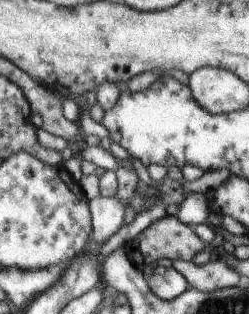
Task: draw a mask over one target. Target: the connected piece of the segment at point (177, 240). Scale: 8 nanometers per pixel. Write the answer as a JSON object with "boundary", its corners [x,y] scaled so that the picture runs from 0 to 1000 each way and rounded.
{"boundary":[[[699,685],[614,707],[558,745],[550,771],[554,803],[586,844],[647,822],[767,831],[827,790],[827,771],[779,742],[767,717],[723,707]]]}

